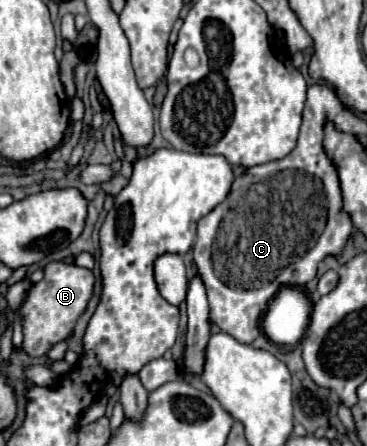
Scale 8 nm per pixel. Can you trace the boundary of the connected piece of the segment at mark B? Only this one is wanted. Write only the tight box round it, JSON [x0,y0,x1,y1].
[20,262,94,356]

